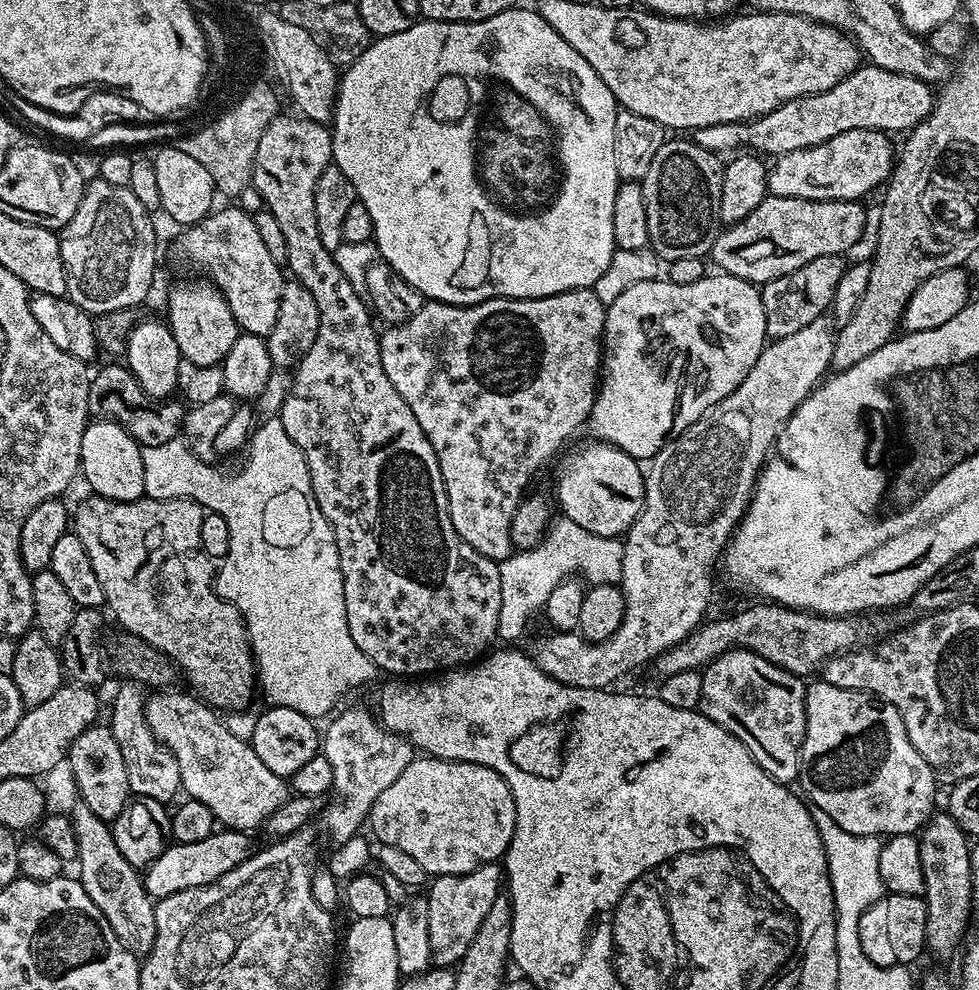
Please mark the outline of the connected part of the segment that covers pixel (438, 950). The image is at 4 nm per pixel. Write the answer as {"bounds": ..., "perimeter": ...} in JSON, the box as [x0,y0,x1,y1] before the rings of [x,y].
{"bounds":[431,862,502,966],"perimeter":[[[496,862],[483,864],[470,870],[465,876],[438,876],[431,883],[432,964],[456,966],[466,954],[470,942],[474,942],[474,934],[478,934],[478,926],[482,926],[482,918],[486,918],[490,906],[494,906],[496,897],[501,895],[502,868]]]}

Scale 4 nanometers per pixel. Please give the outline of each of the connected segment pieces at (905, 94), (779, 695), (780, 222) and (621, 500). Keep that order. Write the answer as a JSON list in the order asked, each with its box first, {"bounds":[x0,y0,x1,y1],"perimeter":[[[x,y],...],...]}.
[{"bounds":[694,66,933,158],"perimeter":[[[861,66],[830,90],[794,98],[755,120],[695,129],[694,139],[698,146],[717,154],[751,150],[775,158],[794,150],[813,148],[838,134],[846,134],[846,130],[873,128],[875,132],[907,133],[931,114],[933,103],[933,89],[918,78],[875,66]]]},{"bounds":[699,648,806,785],"perimeter":[[[732,648],[728,652],[723,652],[714,662],[710,662],[707,668],[703,669],[702,678],[702,698],[700,699],[699,711],[703,712],[706,718],[718,722],[750,754],[754,754],[754,762],[770,774],[779,784],[791,785],[800,774],[800,751],[802,742],[806,734],[806,684],[799,676],[795,676],[790,670],[782,666],[774,666],[774,662],[766,662],[758,654],[754,654],[745,648]]]},{"bounds":[710,194,868,286],"perimeter":[[[769,194],[746,218],[742,218],[737,224],[727,225],[717,235],[710,260],[720,267],[717,269],[721,273],[737,276],[757,286],[769,284],[782,274],[798,270],[798,266],[806,266],[806,262],[814,262],[814,258],[848,254],[859,242],[860,235],[864,232],[864,223],[868,220],[862,205],[863,203],[854,200],[803,200]]]},{"bounds":[560,442,646,537],"perimeter":[[[592,442],[564,464],[564,477],[560,480],[560,508],[563,519],[578,522],[582,530],[599,536],[623,537],[631,528],[638,514],[644,509],[644,478],[646,472],[641,461],[634,459],[621,448],[607,442]]]}]

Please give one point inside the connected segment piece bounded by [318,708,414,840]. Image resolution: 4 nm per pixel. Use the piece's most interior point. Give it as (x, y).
(366, 757)

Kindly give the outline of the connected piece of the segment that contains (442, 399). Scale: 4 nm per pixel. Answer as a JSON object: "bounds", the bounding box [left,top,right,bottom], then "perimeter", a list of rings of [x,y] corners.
{"bounds":[379,288,605,562],"perimeter":[[[590,288],[566,290],[562,294],[550,294],[529,300],[510,300],[506,296],[497,296],[491,300],[483,300],[480,304],[444,304],[441,300],[433,300],[424,303],[422,310],[418,310],[418,314],[414,314],[414,318],[401,324],[385,327],[379,333],[382,370],[386,370],[386,378],[390,378],[390,382],[394,382],[394,390],[398,390],[398,394],[402,394],[402,402],[406,402],[406,406],[410,406],[410,414],[414,414],[414,418],[418,418],[418,426],[422,426],[422,434],[426,434],[426,438],[438,458],[438,470],[442,474],[442,482],[446,490],[450,522],[454,526],[454,530],[458,530],[458,538],[462,538],[462,542],[474,546],[474,550],[478,550],[478,554],[497,562],[512,555],[514,551],[512,543],[514,514],[516,507],[520,505],[521,500],[525,499],[526,493],[529,491],[527,488],[528,483],[532,480],[532,475],[579,428],[585,427],[596,401],[598,381],[602,375],[605,311],[605,304]]]}

